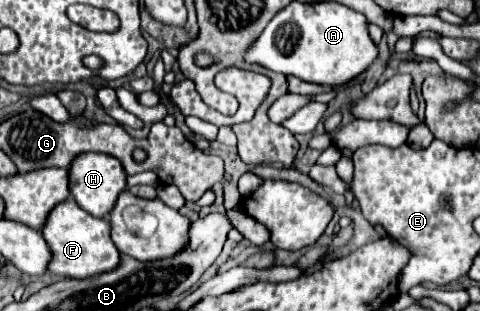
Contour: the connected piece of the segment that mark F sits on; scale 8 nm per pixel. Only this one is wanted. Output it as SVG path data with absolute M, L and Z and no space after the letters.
M68 198L52 208L40 234L44 236L44 240L52 252L48 270L58 276L64 276L64 278L98 276L100 272L108 272L108 270L116 268L116 264L120 260L120 252L116 250L116 246L110 238L108 220L88 214L86 210L82 210L76 204L74 198Z

